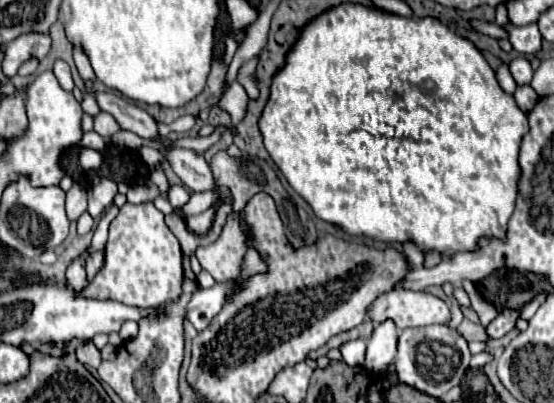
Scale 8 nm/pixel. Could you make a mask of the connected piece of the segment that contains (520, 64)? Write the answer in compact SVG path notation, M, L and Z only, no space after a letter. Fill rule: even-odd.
M518 57L510 63L510 73L518 85L528 85L532 81L532 67L524 57Z

